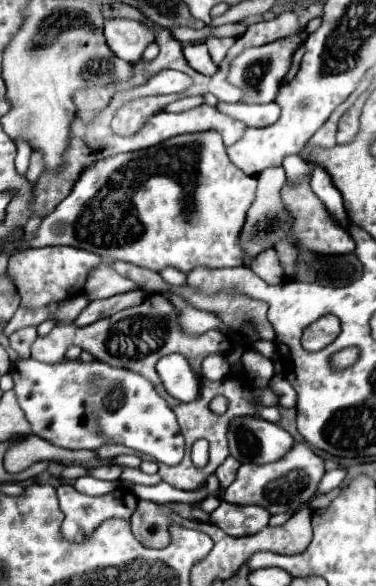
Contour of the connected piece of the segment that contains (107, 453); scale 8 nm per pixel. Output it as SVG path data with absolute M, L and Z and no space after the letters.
M103 445L101 449L97 449L97 453L99 453L99 457L101 457L101 459L113 459L113 457L117 457L117 455L121 454L133 454L140 458L150 460L148 455L141 454L123 445Z

